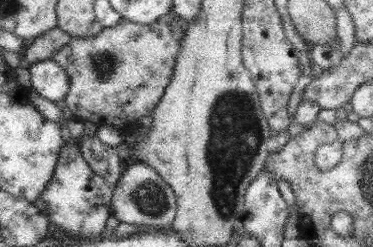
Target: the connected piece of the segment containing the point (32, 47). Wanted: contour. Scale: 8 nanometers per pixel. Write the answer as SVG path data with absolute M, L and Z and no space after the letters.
M58 26L44 33L42 37L28 41L22 54L31 65L38 61L52 59L56 51L71 41L71 37L71 34Z

